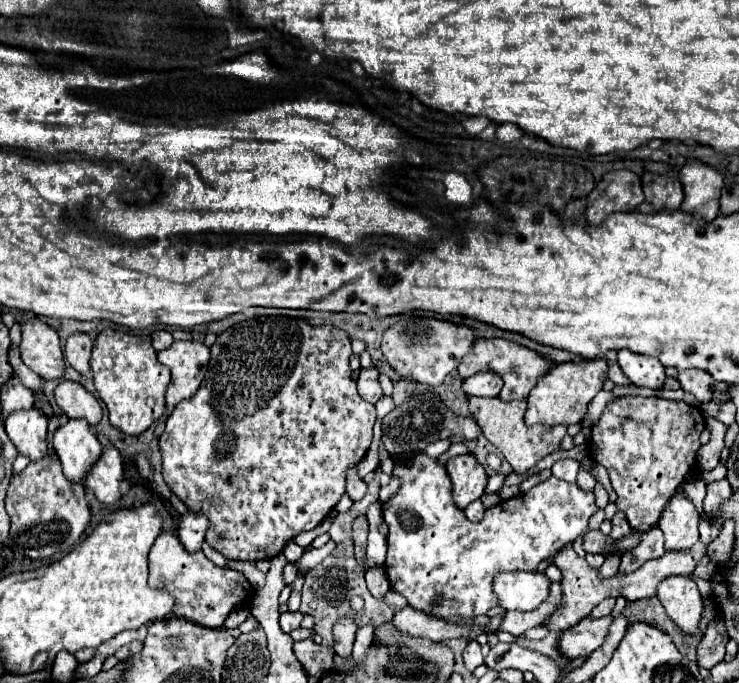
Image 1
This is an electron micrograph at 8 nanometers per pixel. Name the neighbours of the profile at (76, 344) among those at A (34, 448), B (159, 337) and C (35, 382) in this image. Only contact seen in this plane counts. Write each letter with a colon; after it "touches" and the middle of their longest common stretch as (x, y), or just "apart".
A: apart
B: apart
C: apart

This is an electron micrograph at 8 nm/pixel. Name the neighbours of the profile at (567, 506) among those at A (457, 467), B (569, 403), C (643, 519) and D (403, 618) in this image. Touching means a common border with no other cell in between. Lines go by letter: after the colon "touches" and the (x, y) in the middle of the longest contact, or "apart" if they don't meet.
A: touches (450, 490)
B: apart
C: apart
D: touches (433, 616)

